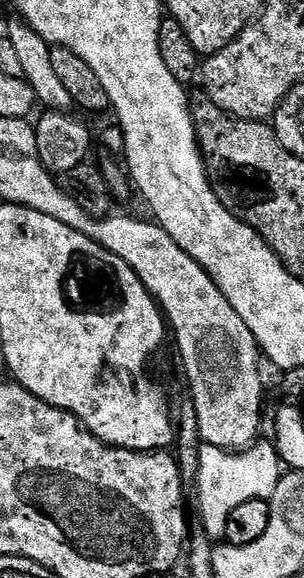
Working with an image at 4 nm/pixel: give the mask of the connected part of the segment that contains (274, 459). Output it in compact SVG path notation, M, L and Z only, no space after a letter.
M258 442L251 448L228 452L210 444L202 443L199 454L197 483L197 512L201 515L204 535L210 538L224 537L227 518L243 502L252 500L272 500L275 486L279 486L283 475L283 465L277 449L272 443Z

